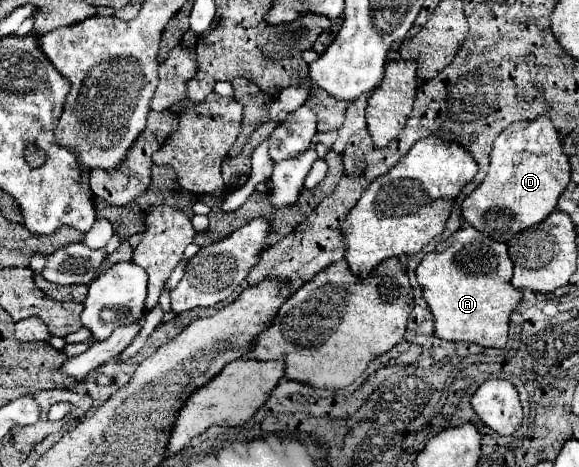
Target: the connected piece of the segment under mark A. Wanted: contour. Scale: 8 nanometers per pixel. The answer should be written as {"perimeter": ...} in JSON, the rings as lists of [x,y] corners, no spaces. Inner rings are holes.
{"perimeter":[[[465,227],[427,253],[415,273],[433,313],[437,337],[481,347],[505,347],[509,315],[523,295],[521,289],[511,287],[513,263],[505,243],[487,239],[473,227]]]}

